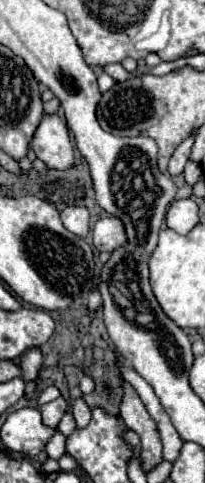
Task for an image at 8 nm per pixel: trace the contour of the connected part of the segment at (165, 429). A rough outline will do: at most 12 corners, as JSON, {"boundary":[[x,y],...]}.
{"boundary":[[131,365],[121,373],[157,423],[165,461],[175,461],[183,441],[157,395]]}

